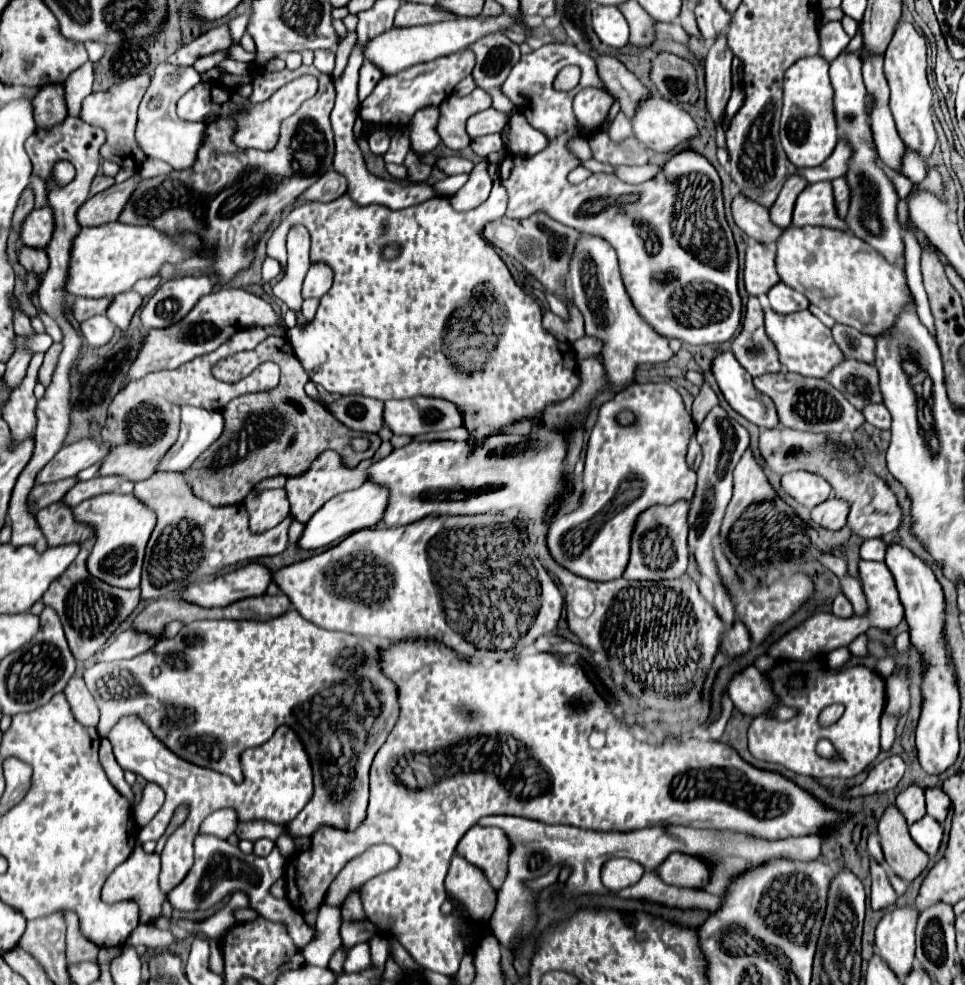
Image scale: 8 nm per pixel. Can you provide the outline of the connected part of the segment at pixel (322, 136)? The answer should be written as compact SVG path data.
M263 66L253 68L251 70L251 78L253 78L253 94L251 100L253 102L263 102L267 100L273 92L277 92L281 88L281 84L287 84L289 80L301 76L301 74L313 74L319 78L319 90L313 98L305 100L305 104L301 104L301 108L283 120L281 124L281 136L279 142L273 150L269 152L261 152L261 150L241 150L231 142L231 134L233 134L233 122L229 118L223 118L215 124L209 124L205 134L205 144L199 150L197 156L197 164L189 170L183 172L171 172L165 176L157 176L157 178L149 178L143 180L137 190L133 192L131 200L127 202L127 206L123 208L123 212L119 214L119 220L125 224L149 224L155 226L167 234L177 234L177 232L195 232L201 236L201 240L205 240L205 244L209 248L215 246L215 268L221 274L221 282L229 282L237 272L249 268L253 254L245 254L247 248L251 248L255 244L255 240L261 236L261 232L273 222L275 214L279 214L281 210L285 210L289 204L293 204L311 184L315 184L325 172L329 172L327 168L331 168L331 154L333 154L333 132L331 132L331 124L329 124L329 114L333 110L333 100L335 100L335 88L333 88L333 80L331 76L317 72L315 66L299 66L297 70L281 70L281 72L267 72Z

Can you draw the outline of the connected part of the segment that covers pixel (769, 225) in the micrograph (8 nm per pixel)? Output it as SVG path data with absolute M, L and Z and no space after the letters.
M735 194L733 220L747 236L763 244L773 244L781 234L781 228L773 226L773 222L769 220L769 212L761 208L761 204L749 200L749 196Z

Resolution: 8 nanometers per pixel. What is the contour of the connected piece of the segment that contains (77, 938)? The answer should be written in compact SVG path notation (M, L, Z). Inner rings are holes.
M61 910L65 916L67 924L67 934L65 934L65 956L67 956L67 968L75 962L85 962L85 960L95 960L99 948L91 942L87 942L81 932L79 932L79 920L75 912Z

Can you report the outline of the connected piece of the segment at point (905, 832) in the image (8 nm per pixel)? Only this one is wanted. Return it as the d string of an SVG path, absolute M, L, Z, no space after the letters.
M889 806L879 820L879 840L891 872L913 882L929 864L929 856L909 836L909 826L895 806Z

